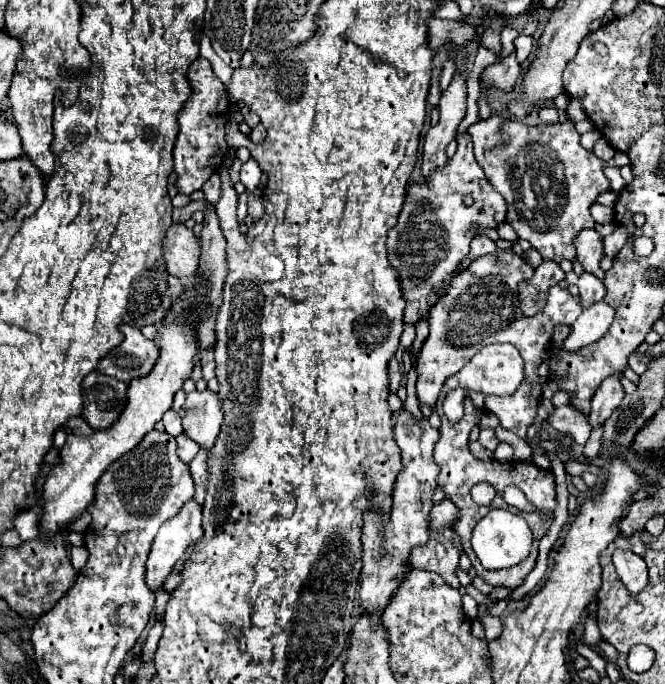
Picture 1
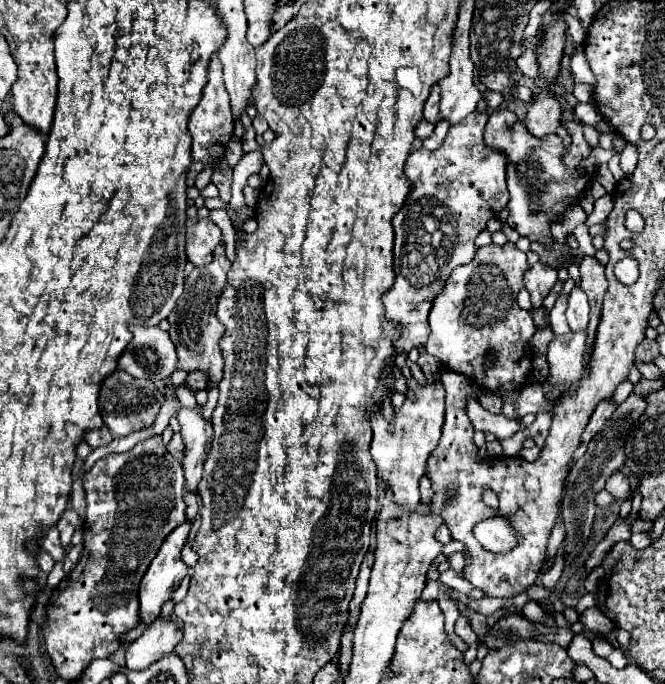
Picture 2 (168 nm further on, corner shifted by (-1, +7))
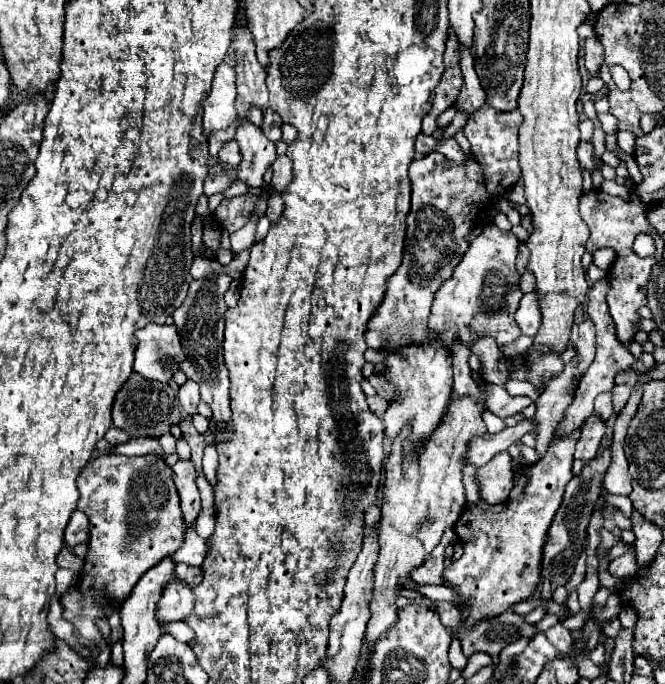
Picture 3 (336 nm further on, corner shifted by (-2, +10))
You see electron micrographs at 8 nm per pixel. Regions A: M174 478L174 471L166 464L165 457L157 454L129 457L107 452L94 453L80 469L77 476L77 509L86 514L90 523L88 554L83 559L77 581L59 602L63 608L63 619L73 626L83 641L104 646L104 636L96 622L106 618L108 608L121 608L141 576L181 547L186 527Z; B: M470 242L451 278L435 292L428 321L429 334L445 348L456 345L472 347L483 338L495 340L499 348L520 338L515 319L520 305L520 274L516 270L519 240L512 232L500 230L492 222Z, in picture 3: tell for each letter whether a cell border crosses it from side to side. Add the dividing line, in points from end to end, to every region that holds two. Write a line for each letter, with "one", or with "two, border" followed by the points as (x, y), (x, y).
A: one
B: one

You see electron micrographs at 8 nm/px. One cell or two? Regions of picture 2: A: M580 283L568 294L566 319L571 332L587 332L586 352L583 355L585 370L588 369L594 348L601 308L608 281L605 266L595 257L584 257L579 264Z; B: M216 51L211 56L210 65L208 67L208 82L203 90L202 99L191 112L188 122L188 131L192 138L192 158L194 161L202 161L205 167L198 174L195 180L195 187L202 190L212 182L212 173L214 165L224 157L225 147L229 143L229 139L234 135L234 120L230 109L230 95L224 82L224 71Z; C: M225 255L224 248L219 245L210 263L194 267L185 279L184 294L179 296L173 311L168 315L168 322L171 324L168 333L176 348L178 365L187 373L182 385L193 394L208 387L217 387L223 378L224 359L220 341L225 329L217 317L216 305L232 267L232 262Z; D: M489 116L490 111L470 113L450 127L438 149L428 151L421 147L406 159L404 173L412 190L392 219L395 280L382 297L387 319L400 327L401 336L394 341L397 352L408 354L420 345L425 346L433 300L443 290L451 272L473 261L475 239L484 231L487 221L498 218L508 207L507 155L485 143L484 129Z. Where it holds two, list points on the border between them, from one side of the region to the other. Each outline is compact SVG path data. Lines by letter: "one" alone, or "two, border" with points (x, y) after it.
A: two, border (577, 284), (586, 295), (589, 305), (589, 319), (586, 330)
B: one
C: two, border (187, 374), (192, 370), (200, 370), (206, 377), (205, 382), (209, 386)
D: one

